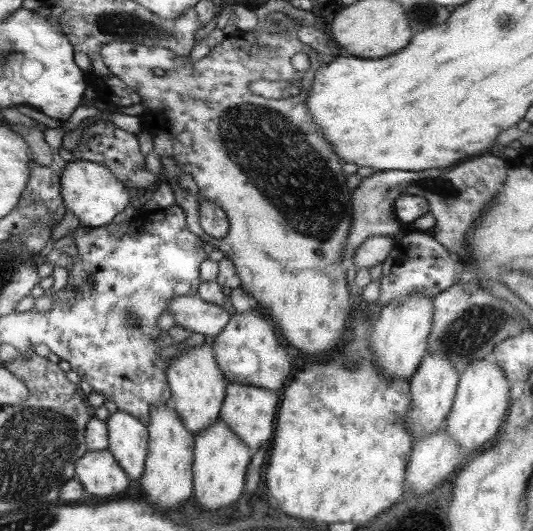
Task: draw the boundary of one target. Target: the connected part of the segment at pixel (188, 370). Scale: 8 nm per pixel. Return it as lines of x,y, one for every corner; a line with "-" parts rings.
211,340
184,350
167,361
166,378
171,389
168,404
178,412
189,431
196,435
219,418
229,383
217,364

